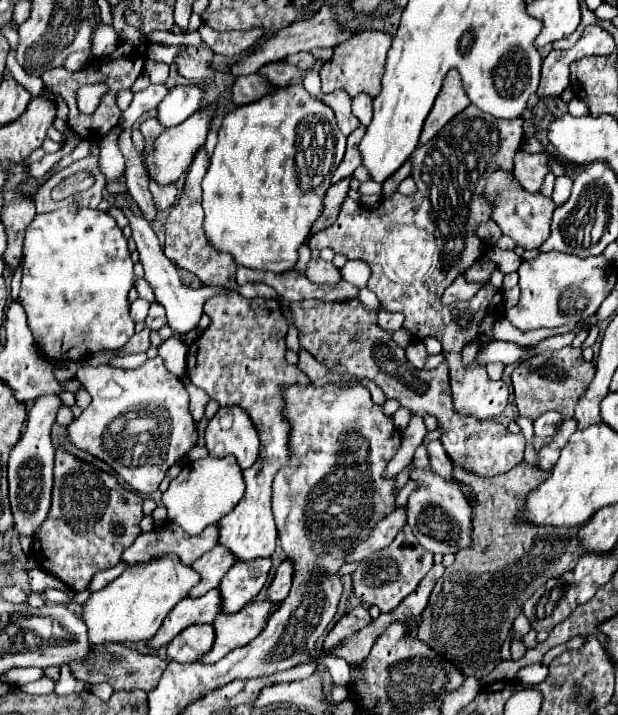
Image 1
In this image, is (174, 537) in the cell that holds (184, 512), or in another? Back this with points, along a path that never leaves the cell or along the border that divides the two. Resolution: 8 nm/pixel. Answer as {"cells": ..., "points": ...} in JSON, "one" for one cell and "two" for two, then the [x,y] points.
{"cells":"two","points":[[167,520],[176,523],[188,534],[194,536],[200,535],[209,525],[219,522]]}

